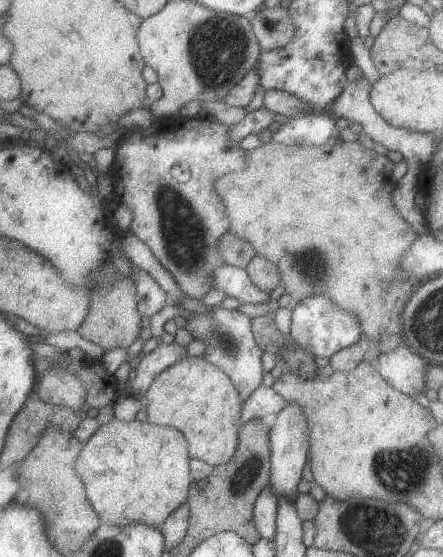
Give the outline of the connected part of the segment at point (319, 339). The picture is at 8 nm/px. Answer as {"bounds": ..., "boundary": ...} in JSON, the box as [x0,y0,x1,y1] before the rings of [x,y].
{"bounds":[290,295,361,357],"boundary":[[[321,295],[308,296],[291,306],[293,310],[290,340],[303,347],[310,355],[316,357],[331,357],[337,351],[360,343],[361,325],[357,316],[348,310],[343,310],[328,297]]]}

